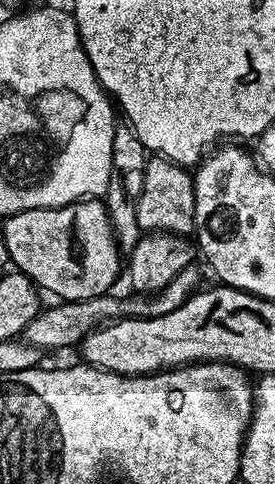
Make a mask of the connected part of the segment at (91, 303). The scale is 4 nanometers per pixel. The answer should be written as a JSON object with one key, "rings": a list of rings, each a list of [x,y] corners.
{"rings":[[[191,264],[176,272],[164,288],[155,290],[149,296],[130,296],[134,298],[114,298],[113,293],[101,294],[95,298],[89,298],[83,302],[59,301],[58,306],[47,305],[38,311],[31,322],[22,329],[21,337],[30,346],[35,346],[40,352],[49,352],[74,348],[81,343],[82,339],[91,330],[108,322],[113,322],[121,317],[124,318],[155,318],[164,316],[176,308],[180,308],[191,294],[199,289],[197,265]]]}

